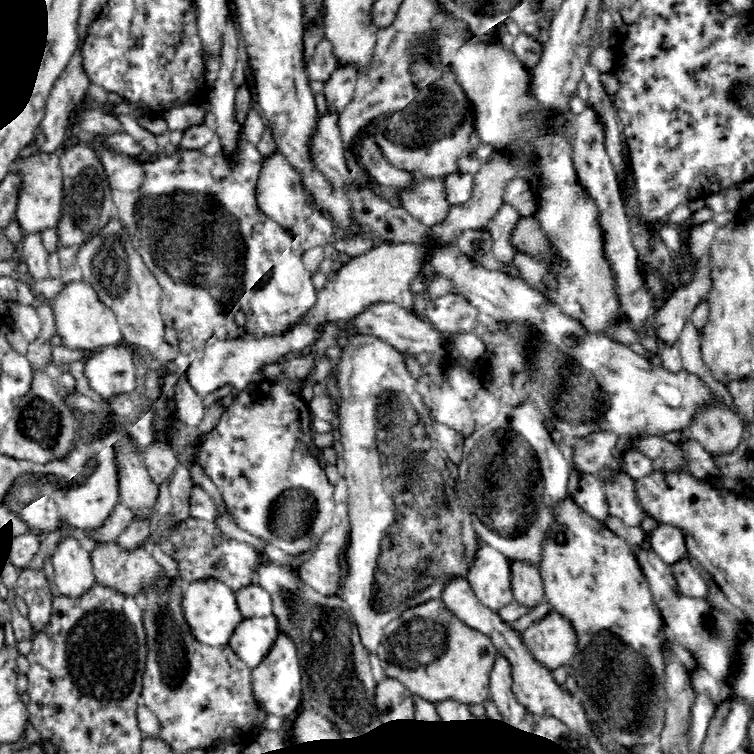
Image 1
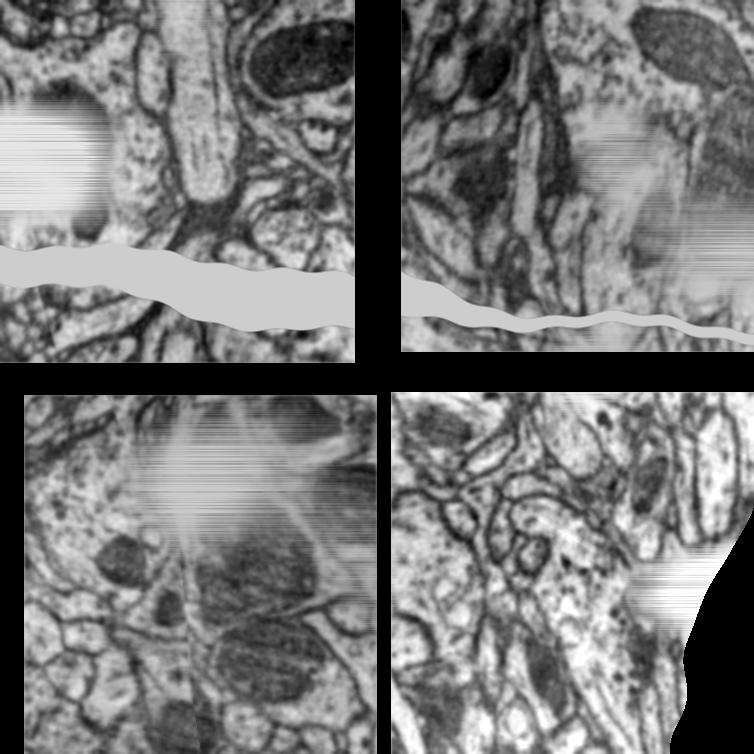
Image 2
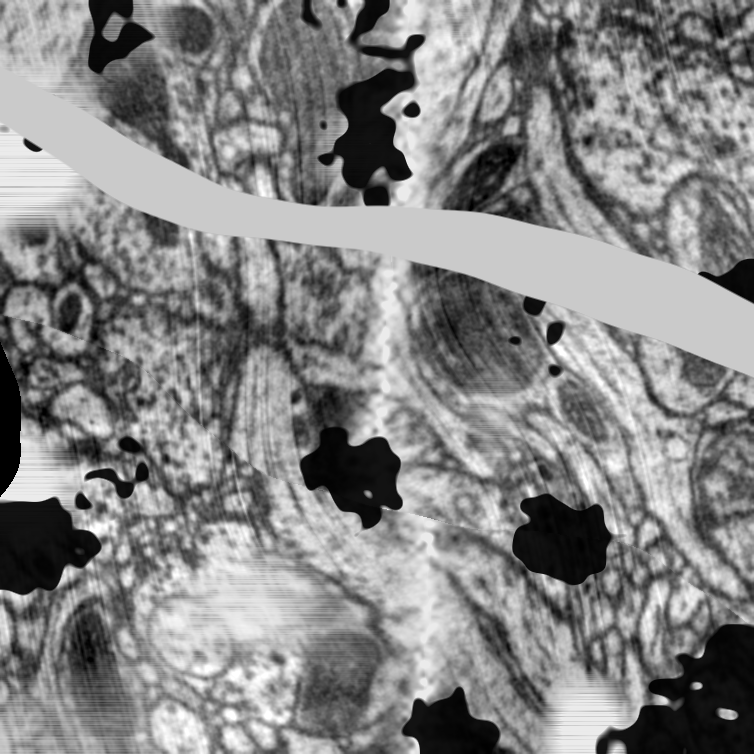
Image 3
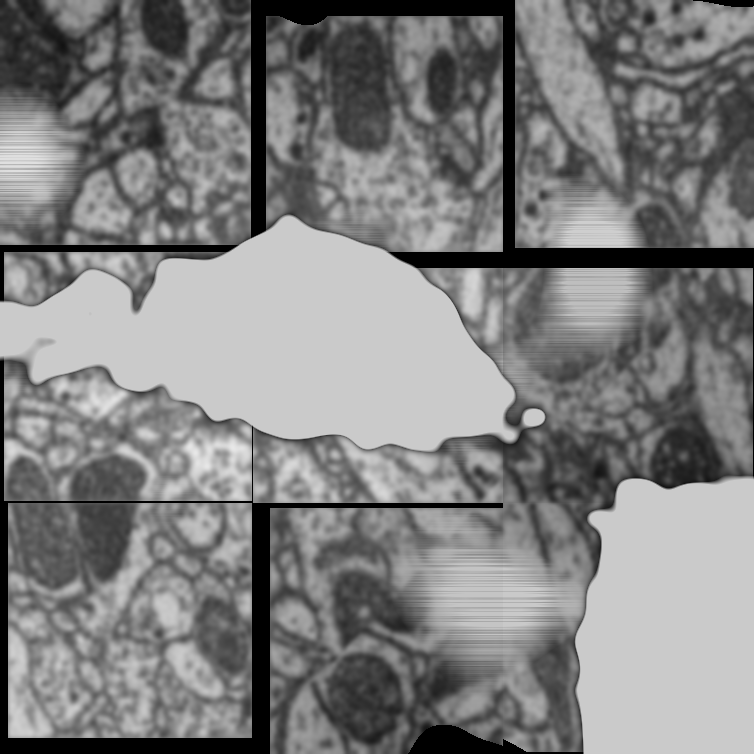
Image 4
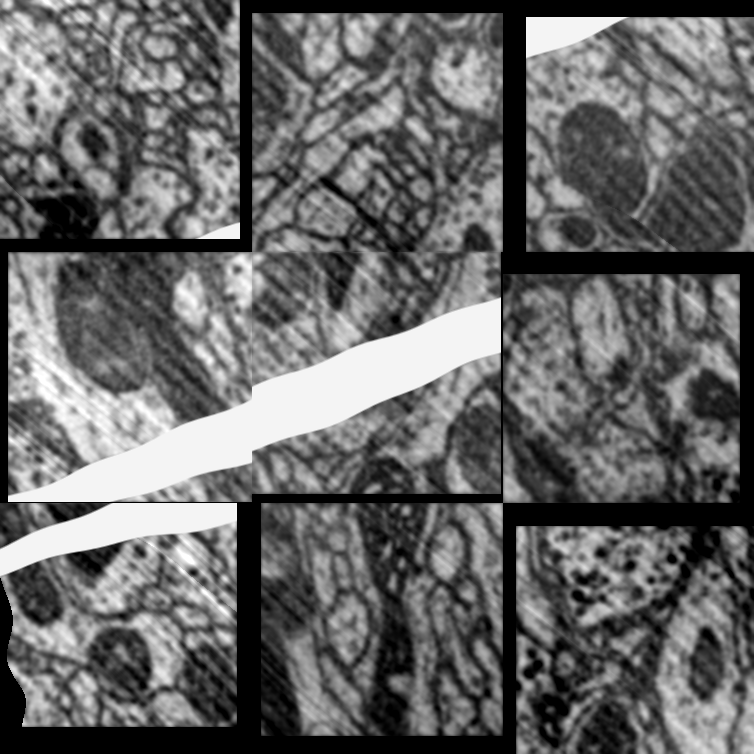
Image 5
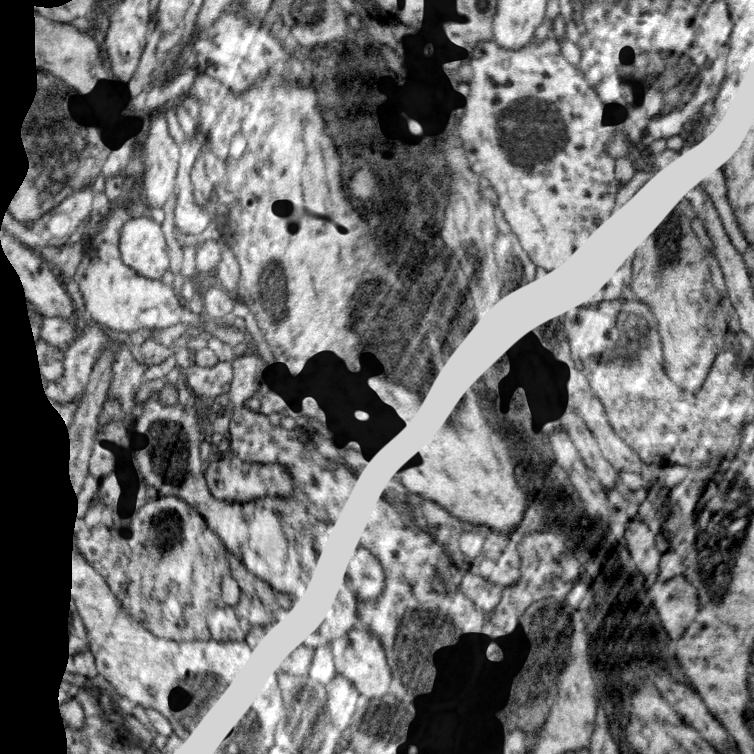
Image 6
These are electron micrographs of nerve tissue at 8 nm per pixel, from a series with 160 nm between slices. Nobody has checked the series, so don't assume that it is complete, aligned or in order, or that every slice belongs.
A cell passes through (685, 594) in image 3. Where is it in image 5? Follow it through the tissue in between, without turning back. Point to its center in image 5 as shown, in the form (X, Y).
(448, 553)

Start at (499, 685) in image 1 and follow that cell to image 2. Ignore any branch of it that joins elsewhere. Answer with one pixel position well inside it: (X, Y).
(360, 733)

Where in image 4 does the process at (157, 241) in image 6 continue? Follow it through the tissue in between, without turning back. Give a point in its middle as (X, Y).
(100, 207)

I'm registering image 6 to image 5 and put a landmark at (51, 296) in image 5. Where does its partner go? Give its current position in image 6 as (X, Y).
(341, 317)

